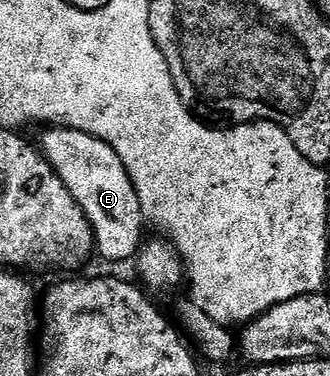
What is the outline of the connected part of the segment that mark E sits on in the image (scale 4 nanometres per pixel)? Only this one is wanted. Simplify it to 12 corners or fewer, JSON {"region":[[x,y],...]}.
{"region":[[63,126],[42,155],[94,230],[97,257],[142,248],[140,196],[120,156]]}

